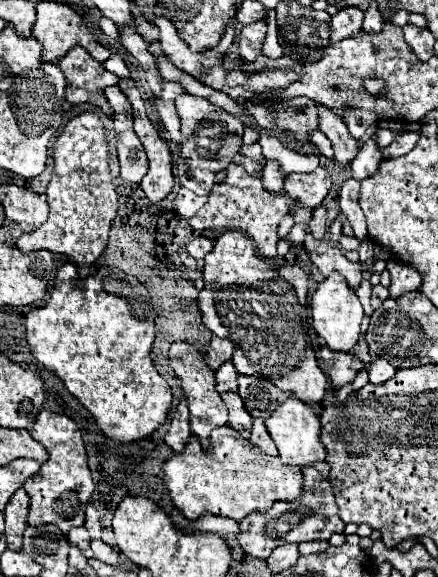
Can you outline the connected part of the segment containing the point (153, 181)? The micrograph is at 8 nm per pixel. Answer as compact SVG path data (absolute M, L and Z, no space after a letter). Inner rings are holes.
M112 54L112 56L104 62L104 66L106 66L106 70L112 70L114 74L118 74L118 78L120 78L118 86L120 86L120 90L128 96L128 100L130 100L130 104L132 104L132 110L134 110L134 130L136 130L138 138L142 140L142 144L144 144L144 148L146 148L146 152L148 152L150 170L148 170L148 174L142 178L140 186L142 186L142 190L146 192L146 198L148 198L150 202L160 202L160 200L164 200L164 198L170 194L172 184L174 184L174 176L172 176L172 160L170 160L170 148L168 148L168 144L160 138L158 130L152 126L152 122L150 122L150 118L148 118L148 114L146 114L146 104L144 104L144 100L142 100L142 96L140 96L140 92L138 92L134 80L132 80L130 76L120 74L120 72L128 72L124 60L122 60L120 56Z

